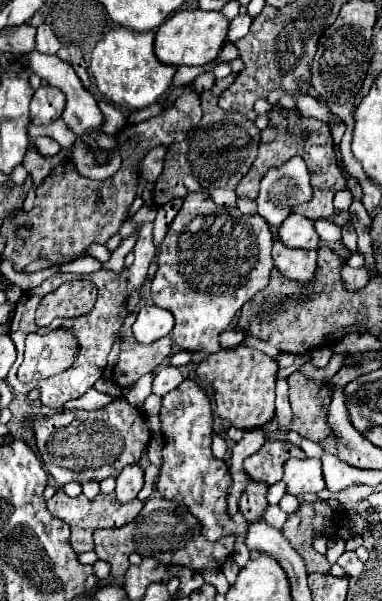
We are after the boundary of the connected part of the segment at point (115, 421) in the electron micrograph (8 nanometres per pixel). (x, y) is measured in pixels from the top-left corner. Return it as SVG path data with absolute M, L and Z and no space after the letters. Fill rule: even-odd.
M124 399L96 411L72 409L56 415L32 415L24 417L22 423L36 439L36 451L58 487L70 481L84 485L88 481L118 477L126 465L140 461L150 441L150 429L146 427L144 413Z

